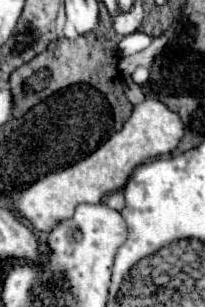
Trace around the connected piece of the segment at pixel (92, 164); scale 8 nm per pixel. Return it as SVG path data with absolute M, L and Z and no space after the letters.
M147 97L140 105L134 107L130 119L124 123L124 127L114 133L102 147L98 147L90 157L82 159L80 163L50 173L44 179L30 185L18 199L16 209L20 215L24 215L36 229L40 231L52 231L54 225L70 219L74 215L74 209L80 203L100 203L104 195L122 191L132 171L146 163L152 157L166 155L176 149L184 135L184 125L178 113L170 111L162 101L156 97Z

